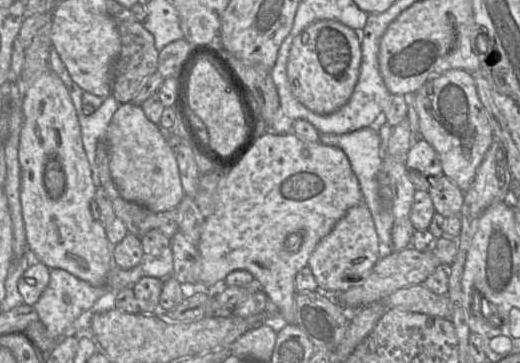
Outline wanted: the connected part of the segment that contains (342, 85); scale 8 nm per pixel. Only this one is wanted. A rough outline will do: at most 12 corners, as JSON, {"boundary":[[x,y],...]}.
{"boundary":[[329,19],[294,37],[287,76],[316,114],[351,97],[360,32]]}

